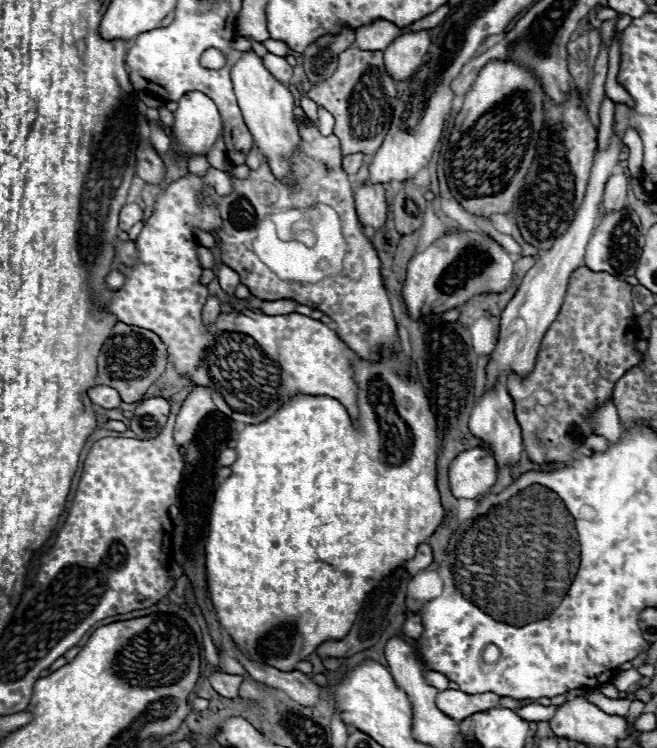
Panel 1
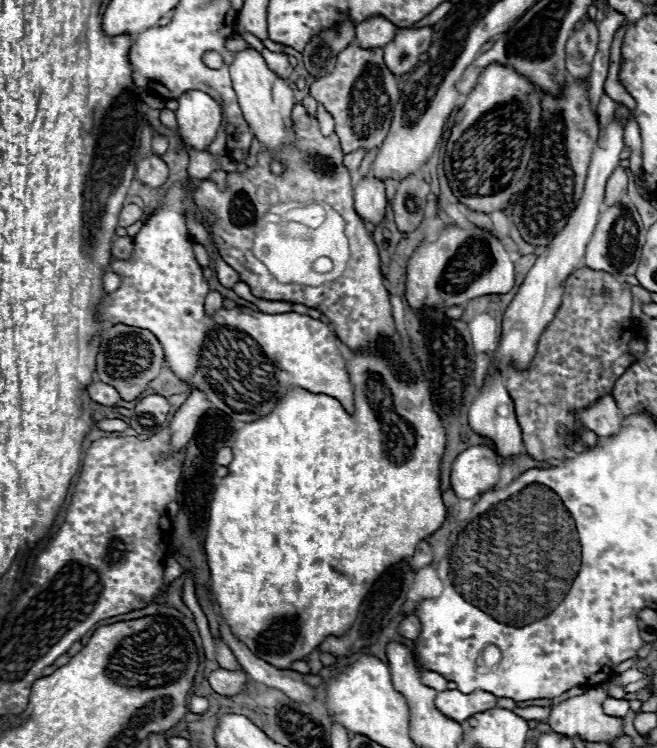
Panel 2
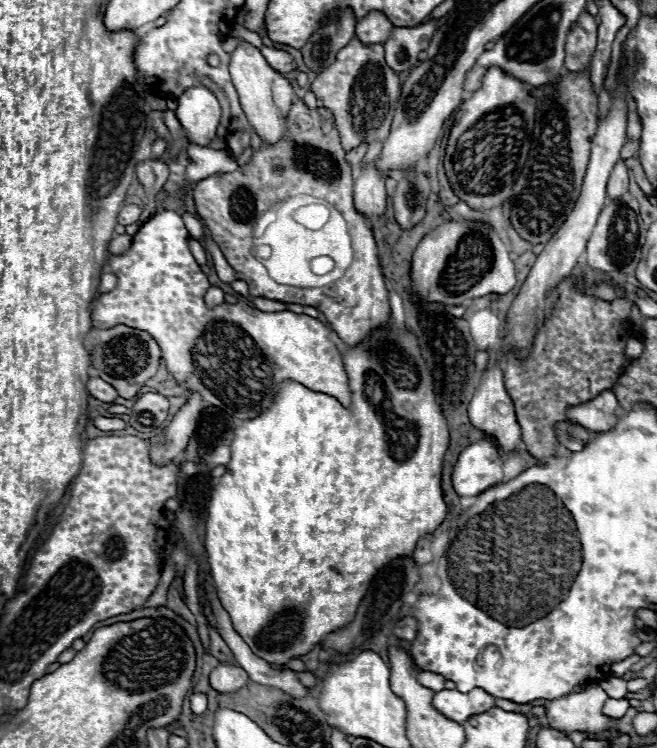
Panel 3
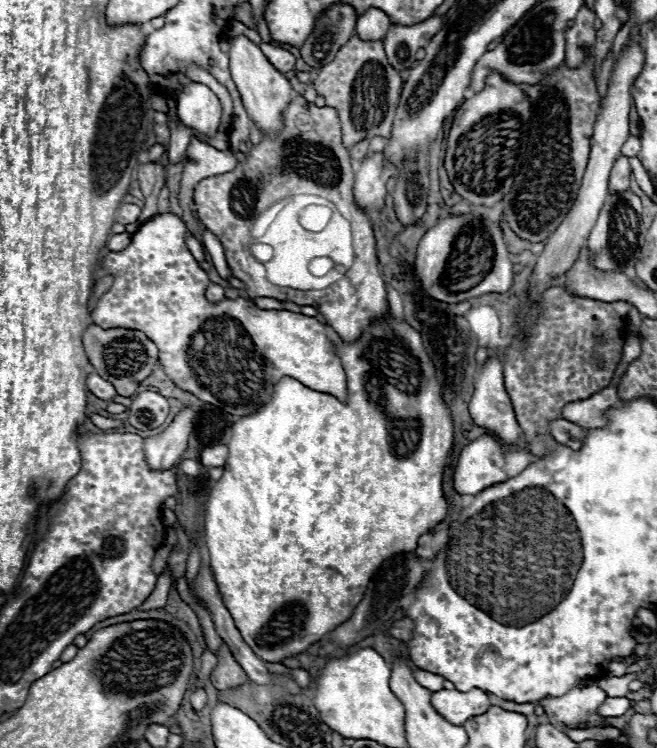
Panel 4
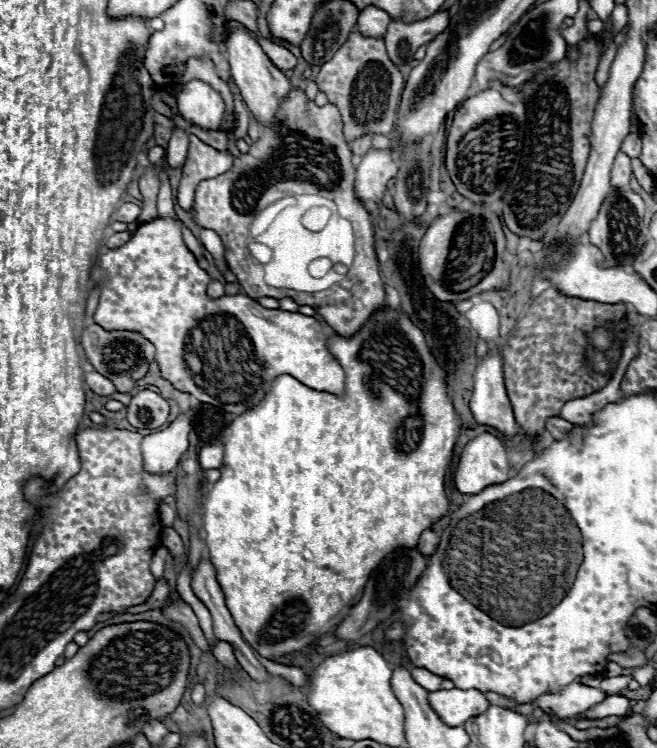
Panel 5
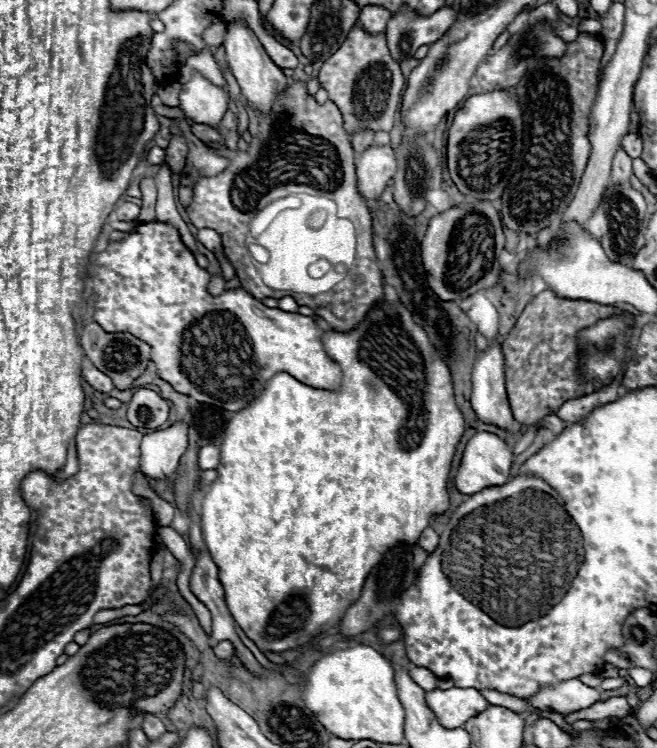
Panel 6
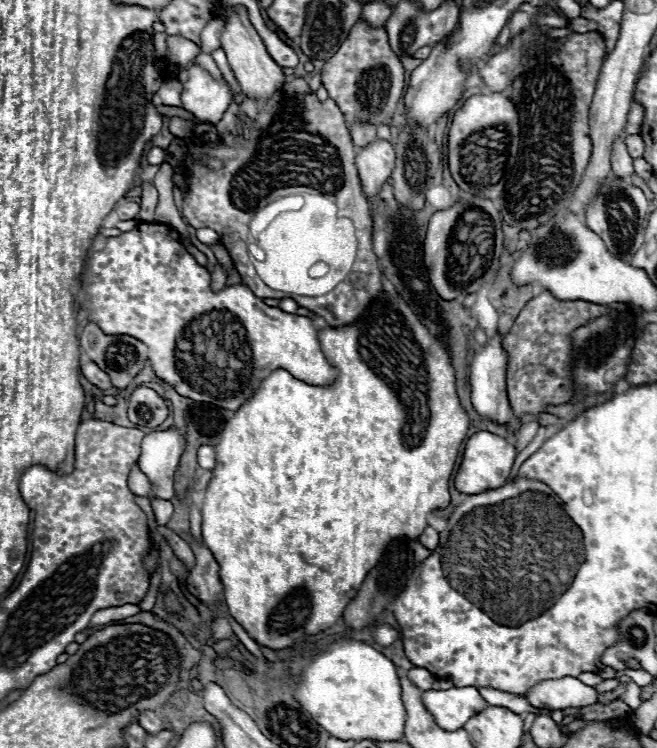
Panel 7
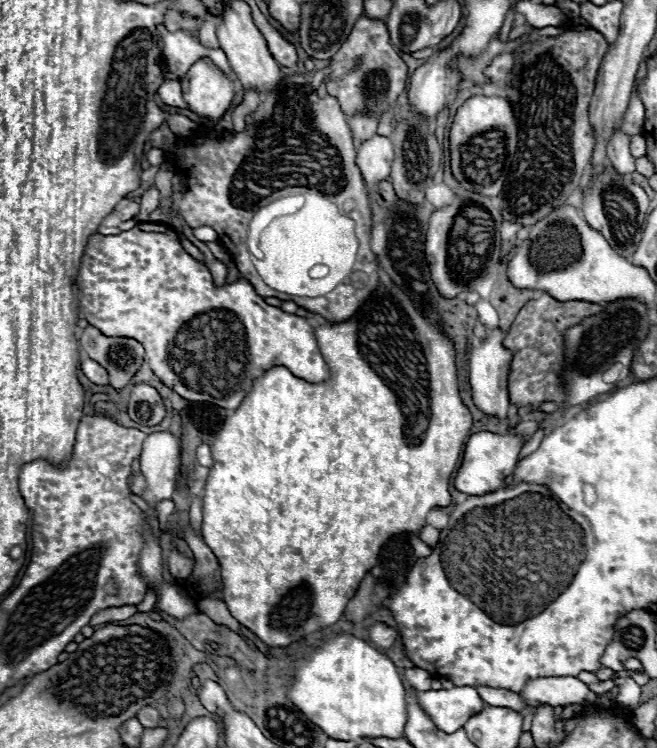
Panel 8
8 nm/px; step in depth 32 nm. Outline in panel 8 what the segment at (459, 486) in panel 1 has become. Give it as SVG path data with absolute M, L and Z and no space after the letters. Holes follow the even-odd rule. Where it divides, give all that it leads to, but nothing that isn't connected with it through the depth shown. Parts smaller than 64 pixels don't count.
M476 432L468 438L462 466L458 468L458 474L454 478L456 490L468 494L468 496L482 496L486 492L498 490L504 484L504 478L512 474L518 452L520 452L520 436L514 432L510 434L494 434L494 432Z

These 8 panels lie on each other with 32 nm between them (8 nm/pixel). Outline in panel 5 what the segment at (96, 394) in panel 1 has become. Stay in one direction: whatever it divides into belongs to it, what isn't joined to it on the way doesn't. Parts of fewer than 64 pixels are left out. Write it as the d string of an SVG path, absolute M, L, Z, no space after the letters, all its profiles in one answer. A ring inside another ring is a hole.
M86 372L86 384L90 386L90 390L94 392L94 394L98 394L98 396L104 396L104 398L110 398L116 390L114 390L114 384L108 380L108 378L104 378L102 374L98 374L98 372Z

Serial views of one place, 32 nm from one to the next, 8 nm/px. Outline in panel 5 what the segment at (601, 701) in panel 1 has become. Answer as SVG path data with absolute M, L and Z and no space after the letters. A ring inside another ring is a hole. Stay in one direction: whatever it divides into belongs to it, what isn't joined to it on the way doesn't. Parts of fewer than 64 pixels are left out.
M608 696L594 710L588 710L577 718L599 720L606 716L624 716L624 714L626 714L626 698L624 696Z

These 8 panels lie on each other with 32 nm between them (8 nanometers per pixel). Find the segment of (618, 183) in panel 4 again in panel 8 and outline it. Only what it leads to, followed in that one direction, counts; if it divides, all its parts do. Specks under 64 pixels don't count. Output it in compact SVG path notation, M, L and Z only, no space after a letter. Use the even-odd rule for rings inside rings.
M622 130L614 132L608 144L608 158L612 162L612 168L616 168L616 172L620 174L630 174L634 172L634 162L636 158L630 154L628 148L628 134L624 134Z

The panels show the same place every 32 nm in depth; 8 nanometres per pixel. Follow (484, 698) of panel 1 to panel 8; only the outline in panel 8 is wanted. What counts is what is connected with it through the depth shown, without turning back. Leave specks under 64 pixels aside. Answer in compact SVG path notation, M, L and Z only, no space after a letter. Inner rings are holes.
M454 686L450 690L426 690L418 694L420 706L444 732L460 730L468 718L486 708L486 702L472 686Z

